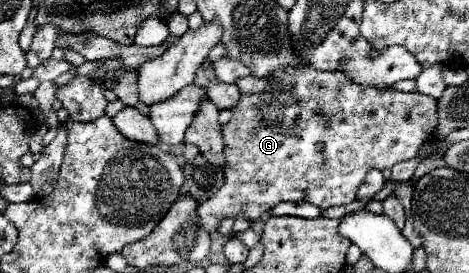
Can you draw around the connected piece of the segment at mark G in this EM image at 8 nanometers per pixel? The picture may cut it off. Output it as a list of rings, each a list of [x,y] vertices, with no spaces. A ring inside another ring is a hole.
[[[307,65],[307,67],[287,67],[287,69],[277,69],[275,73],[271,73],[269,77],[265,79],[257,79],[257,77],[243,77],[237,81],[237,87],[241,91],[241,101],[231,109],[231,121],[227,125],[223,125],[223,137],[225,137],[225,159],[227,159],[227,167],[223,169],[223,175],[225,175],[225,185],[215,193],[215,197],[207,199],[199,209],[197,209],[197,215],[205,227],[207,233],[213,233],[221,221],[221,217],[231,217],[231,219],[237,219],[237,217],[243,217],[243,219],[249,219],[251,223],[259,221],[265,213],[269,213],[271,207],[275,207],[277,203],[283,203],[283,201],[295,201],[295,203],[311,203],[311,205],[319,205],[323,209],[329,209],[333,205],[345,205],[345,203],[351,203],[355,199],[355,193],[357,193],[357,187],[363,183],[365,175],[369,169],[391,169],[395,163],[401,163],[401,161],[409,161],[413,159],[423,141],[425,139],[433,139],[435,137],[435,127],[439,123],[439,117],[437,117],[437,99],[429,97],[429,95],[421,95],[421,93],[401,93],[401,91],[395,91],[395,89],[367,89],[367,87],[361,87],[361,85],[355,85],[347,75],[339,73],[339,71],[317,71],[315,67]]]

